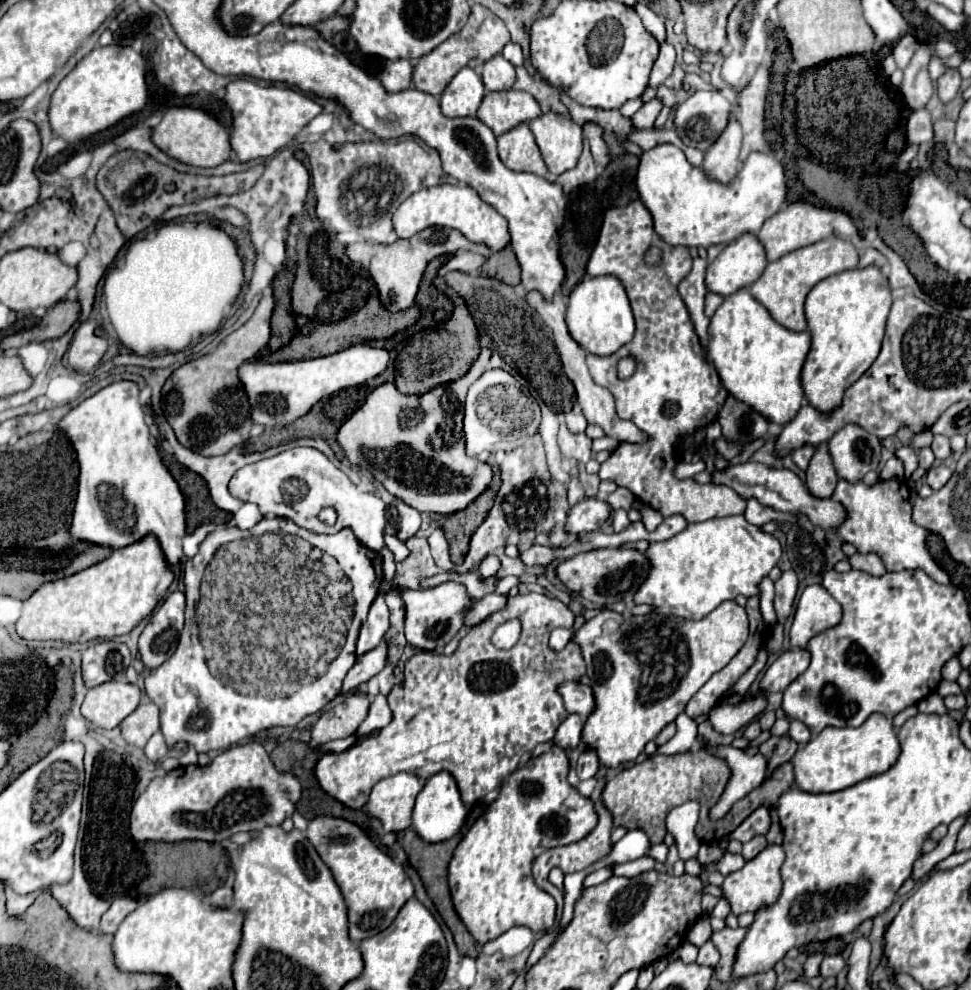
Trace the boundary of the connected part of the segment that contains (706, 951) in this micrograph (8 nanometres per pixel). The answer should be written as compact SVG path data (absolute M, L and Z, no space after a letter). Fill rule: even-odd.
M705 942L699 948L699 956L697 956L697 964L703 966L717 966L719 962L719 950L713 946L713 942Z

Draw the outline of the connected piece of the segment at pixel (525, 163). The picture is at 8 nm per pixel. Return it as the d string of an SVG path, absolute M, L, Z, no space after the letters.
M527 122L501 134L497 138L497 144L499 144L499 158L507 168L547 176L547 166L543 162L543 156Z

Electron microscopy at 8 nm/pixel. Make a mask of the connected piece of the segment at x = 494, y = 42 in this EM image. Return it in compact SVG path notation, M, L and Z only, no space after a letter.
M473 4L471 8L471 16L467 20L467 24L463 26L461 32L453 34L451 38L447 38L441 46L437 46L437 50L425 54L425 58L419 58L413 70L413 82L415 88L433 96L439 96L445 86L451 82L451 78L463 68L463 66L483 66L489 58L493 58L495 54L499 54L505 44L509 44L509 32L505 28L505 24L493 14L489 12L485 6L481 4Z

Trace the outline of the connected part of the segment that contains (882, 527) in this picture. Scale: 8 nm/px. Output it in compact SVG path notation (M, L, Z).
M839 480L831 500L843 504L847 516L837 526L837 534L843 542L853 544L859 552L875 552L885 562L889 572L921 568L939 584L951 584L945 570L937 566L933 556L927 550L925 538L929 534L927 528L913 522L911 516L911 502L909 502L909 488L901 480L879 480L875 486L867 486L863 480L851 484Z

